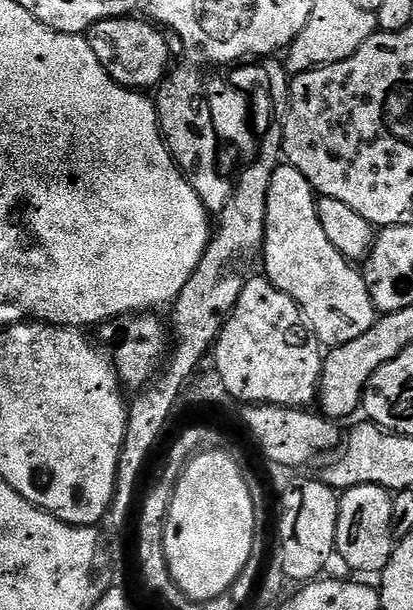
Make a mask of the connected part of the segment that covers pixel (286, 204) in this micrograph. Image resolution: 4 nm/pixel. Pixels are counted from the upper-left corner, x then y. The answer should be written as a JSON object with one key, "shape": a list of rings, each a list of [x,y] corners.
{"shape":[[[290,168],[276,169],[270,175],[267,184],[267,234],[263,237],[261,259],[265,276],[281,292],[285,292],[299,305],[302,317],[312,334],[324,347],[334,348],[341,344],[349,344],[349,340],[357,340],[373,328],[377,311],[369,296],[369,288],[365,284],[362,273],[352,263],[329,244],[325,232],[321,229],[319,219],[319,203],[313,187],[301,172]]]}

